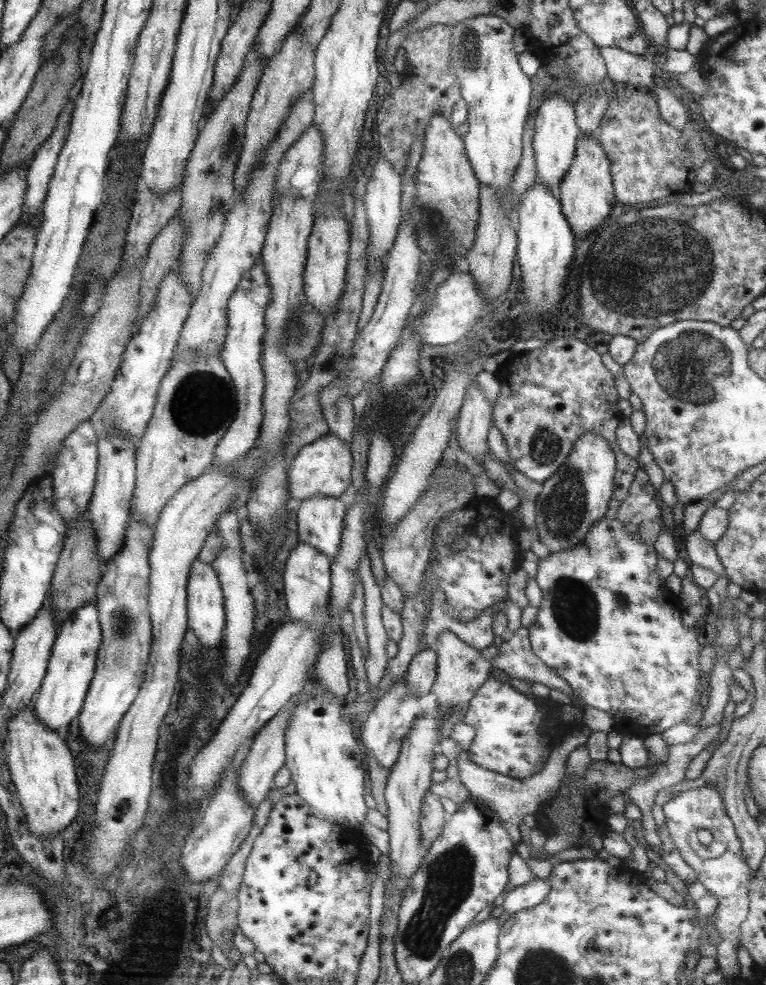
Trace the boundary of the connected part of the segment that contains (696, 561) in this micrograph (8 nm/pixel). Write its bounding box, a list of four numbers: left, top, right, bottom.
[684,528,724,579]

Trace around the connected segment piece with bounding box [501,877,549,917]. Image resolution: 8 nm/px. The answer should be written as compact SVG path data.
M534 877L527 884L523 884L523 886L512 888L503 897L501 904L503 907L503 917L539 904L547 895L548 890L549 882L547 882L547 879L542 880L537 877Z

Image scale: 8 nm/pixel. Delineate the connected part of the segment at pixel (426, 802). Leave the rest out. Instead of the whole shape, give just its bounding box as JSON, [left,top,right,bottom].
[419,788,447,847]

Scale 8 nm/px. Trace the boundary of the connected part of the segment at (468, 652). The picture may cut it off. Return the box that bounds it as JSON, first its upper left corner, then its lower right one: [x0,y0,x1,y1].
[430,630,492,739]

